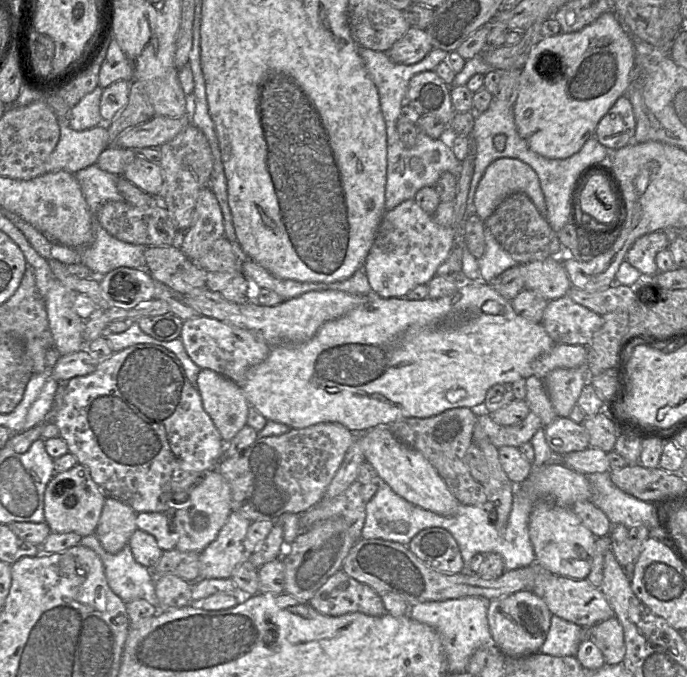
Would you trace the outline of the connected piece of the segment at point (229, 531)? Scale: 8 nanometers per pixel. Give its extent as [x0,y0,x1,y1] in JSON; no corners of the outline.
[199,512,251,578]

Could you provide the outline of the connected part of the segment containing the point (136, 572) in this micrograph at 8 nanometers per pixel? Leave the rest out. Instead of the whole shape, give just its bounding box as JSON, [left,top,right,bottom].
[79,533,161,613]

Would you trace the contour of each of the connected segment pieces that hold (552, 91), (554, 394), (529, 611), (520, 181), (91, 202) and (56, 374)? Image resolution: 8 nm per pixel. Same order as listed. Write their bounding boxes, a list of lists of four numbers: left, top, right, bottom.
[[513,10,635,159],[543,363,588,417],[487,590,552,657],[474,157,546,221],[74,163,125,218],[52,348,99,382]]

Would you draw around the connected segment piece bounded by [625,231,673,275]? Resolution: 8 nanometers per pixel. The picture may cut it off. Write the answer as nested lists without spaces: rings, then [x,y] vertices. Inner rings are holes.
[[[657,231],[637,239],[628,250],[625,260],[638,269],[643,275],[656,275],[656,255],[663,249],[668,249],[671,232]]]

